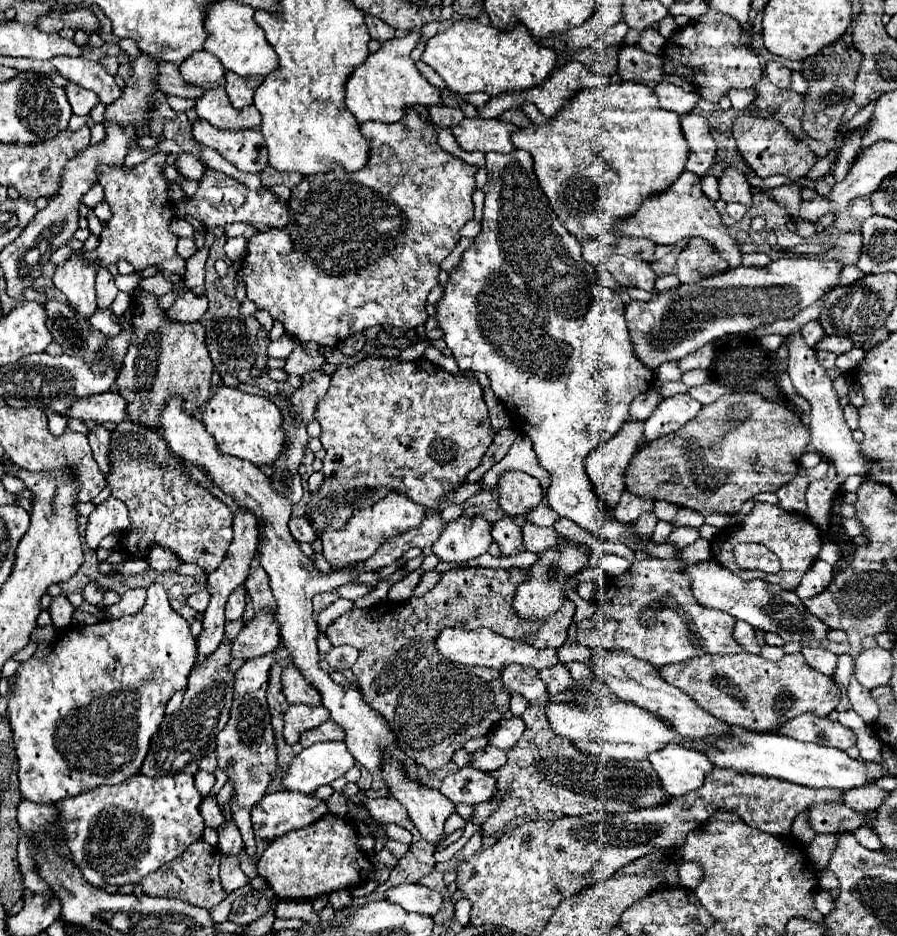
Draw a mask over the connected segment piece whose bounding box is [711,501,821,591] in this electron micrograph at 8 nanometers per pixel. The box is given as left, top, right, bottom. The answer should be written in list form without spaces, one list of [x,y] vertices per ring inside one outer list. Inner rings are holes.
[[[759,501],[755,503],[753,511],[745,517],[743,523],[719,531],[719,535],[711,543],[713,559],[719,565],[723,565],[725,569],[729,569],[731,573],[735,573],[737,567],[735,567],[735,559],[733,559],[733,547],[737,543],[743,543],[743,541],[745,543],[767,545],[771,551],[775,551],[775,555],[781,561],[781,571],[777,575],[767,575],[767,577],[761,577],[761,579],[767,581],[767,583],[777,583],[777,585],[785,587],[787,591],[795,591],[795,587],[799,585],[801,577],[811,567],[811,563],[817,559],[819,549],[821,549],[819,529],[809,521],[807,515],[803,515],[803,513],[789,513],[789,511],[781,509],[779,505],[759,503]]]

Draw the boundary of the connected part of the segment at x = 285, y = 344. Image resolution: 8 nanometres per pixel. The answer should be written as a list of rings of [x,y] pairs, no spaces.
[[[283,335],[279,341],[271,341],[271,343],[269,343],[265,355],[267,355],[267,359],[285,359],[285,357],[293,351],[293,347],[295,347],[297,343],[299,343],[299,341],[297,341],[295,337]]]

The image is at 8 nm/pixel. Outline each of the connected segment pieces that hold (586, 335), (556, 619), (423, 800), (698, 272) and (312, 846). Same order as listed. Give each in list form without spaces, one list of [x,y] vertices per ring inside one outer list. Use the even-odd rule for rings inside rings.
[[[513,151],[509,155],[501,155],[501,153],[485,153],[487,157],[487,171],[491,175],[487,175],[487,185],[483,187],[483,191],[487,193],[485,199],[485,209],[483,209],[483,221],[481,221],[481,233],[479,237],[473,241],[473,245],[465,251],[463,261],[459,265],[459,269],[455,273],[449,275],[449,285],[445,287],[445,295],[443,299],[437,303],[437,327],[443,331],[443,341],[447,343],[447,347],[453,351],[453,359],[457,361],[459,369],[471,369],[475,373],[485,373],[491,381],[491,387],[495,391],[495,395],[501,399],[501,403],[505,403],[505,407],[509,409],[509,413],[513,415],[513,427],[519,433],[525,433],[531,437],[533,441],[533,451],[537,453],[539,463],[551,473],[551,485],[547,489],[547,501],[549,507],[565,519],[575,521],[579,527],[587,529],[587,531],[597,531],[599,537],[605,537],[611,543],[633,543],[635,541],[635,533],[631,525],[625,523],[617,523],[613,515],[605,515],[599,509],[597,497],[593,495],[593,487],[589,487],[589,477],[585,475],[585,457],[599,447],[599,443],[611,439],[621,425],[625,423],[627,415],[629,415],[629,405],[631,401],[645,393],[651,383],[653,383],[653,371],[641,363],[641,359],[637,359],[635,351],[633,351],[633,343],[631,343],[631,335],[625,323],[625,303],[619,299],[619,295],[607,287],[601,287],[597,283],[597,273],[595,269],[581,257],[581,245],[579,241],[573,239],[573,235],[569,235],[565,231],[565,227],[561,225],[561,221],[557,219],[557,215],[553,215],[553,209],[549,207],[549,201],[545,197],[545,193],[541,191],[537,177],[533,173],[533,159],[531,153],[527,151]]]
[[[469,567],[469,569],[451,569],[443,573],[439,583],[429,589],[423,597],[411,597],[403,603],[383,603],[371,609],[351,609],[345,615],[337,617],[329,625],[329,639],[331,643],[347,643],[359,651],[359,659],[353,665],[355,679],[359,683],[359,691],[365,703],[379,711],[393,727],[397,735],[397,743],[401,749],[417,761],[417,765],[425,765],[429,771],[441,769],[445,763],[451,761],[453,753],[465,745],[465,741],[473,737],[487,735],[493,725],[501,719],[505,711],[509,711],[509,691],[503,687],[501,671],[483,669],[483,667],[467,667],[461,663],[453,663],[443,659],[443,655],[435,647],[435,639],[443,627],[457,627],[457,629],[473,630],[484,627],[503,635],[508,639],[525,639],[526,643],[537,648],[561,647],[567,639],[567,629],[573,623],[575,605],[569,599],[563,599],[561,609],[545,617],[541,621],[521,619],[513,611],[513,599],[517,587],[529,579],[529,569],[483,569],[483,567]]]
[[[385,763],[385,781],[389,783],[391,795],[405,805],[411,821],[419,829],[421,837],[433,847],[439,847],[445,839],[445,821],[455,811],[453,803],[445,799],[439,791],[421,787],[419,783],[409,783],[395,763]]]
[[[689,239],[689,245],[677,257],[677,277],[681,283],[697,283],[703,277],[725,273],[725,259],[711,251],[703,239]]]
[[[327,813],[317,823],[289,831],[281,839],[273,841],[261,855],[257,869],[277,899],[303,901],[315,899],[317,895],[329,895],[339,889],[355,889],[363,885],[375,869],[367,855],[357,849],[357,839],[359,833],[353,821]]]

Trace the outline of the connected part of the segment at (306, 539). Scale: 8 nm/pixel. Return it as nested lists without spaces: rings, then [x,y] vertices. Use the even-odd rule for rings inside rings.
[[[291,519],[289,521],[289,529],[291,529],[291,535],[295,541],[299,543],[313,543],[317,539],[315,531],[311,529],[311,525],[305,521],[305,519]]]

